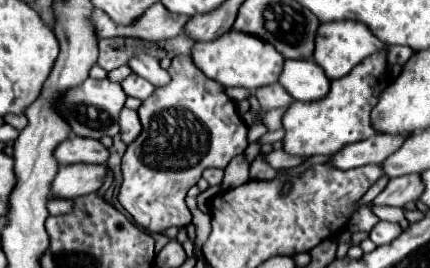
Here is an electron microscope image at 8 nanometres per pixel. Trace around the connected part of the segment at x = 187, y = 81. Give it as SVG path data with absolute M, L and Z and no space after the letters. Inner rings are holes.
M175 56L168 69L171 77L169 86L157 88L153 96L149 96L139 112L143 132L141 136L129 144L123 156L123 186L119 192L121 206L133 216L133 220L149 230L149 232L163 232L169 226L189 226L191 212L185 206L185 194L191 186L195 186L201 178L205 168L225 168L231 158L243 154L247 148L247 124L237 112L237 104L225 94L225 86L207 78L191 62L189 56Z

